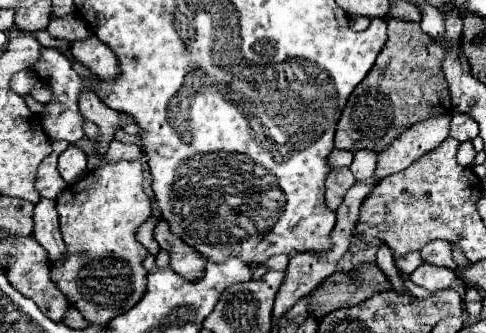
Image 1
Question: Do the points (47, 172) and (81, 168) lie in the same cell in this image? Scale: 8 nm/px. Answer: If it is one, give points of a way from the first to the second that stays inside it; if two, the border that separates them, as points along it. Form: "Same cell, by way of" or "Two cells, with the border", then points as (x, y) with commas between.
Two cells, with the border (68, 185), (60, 175), (58, 169), (58, 159), (59, 156), (63, 152), (65, 152), (65, 150), (71, 144)

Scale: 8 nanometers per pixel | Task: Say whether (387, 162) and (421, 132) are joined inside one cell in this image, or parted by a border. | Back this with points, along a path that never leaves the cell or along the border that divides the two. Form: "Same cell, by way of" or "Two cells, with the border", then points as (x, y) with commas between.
Same cell, by way of (405, 142)

